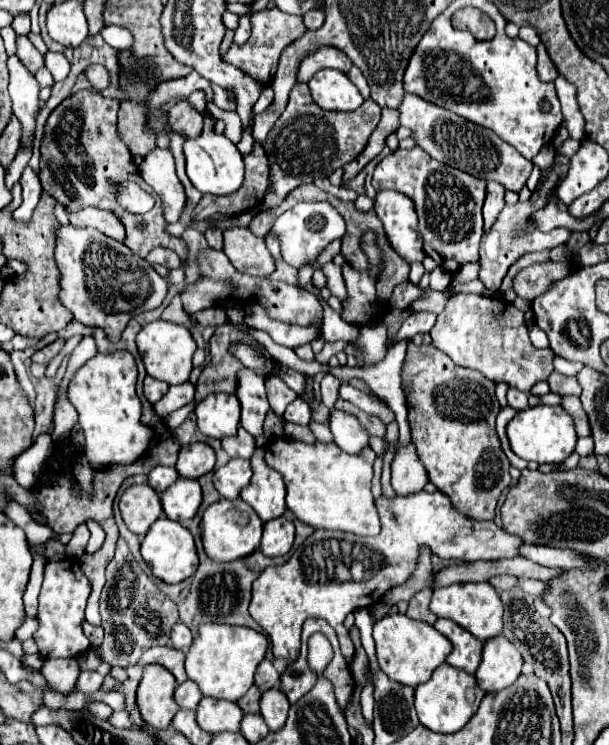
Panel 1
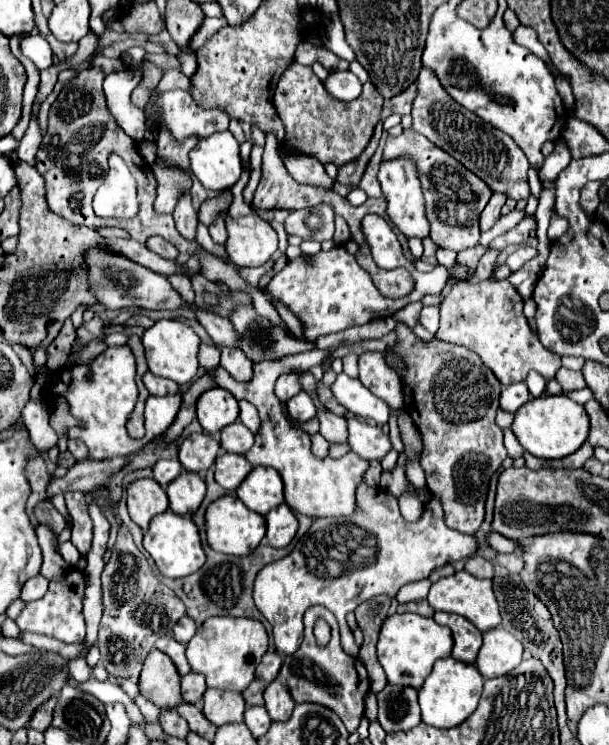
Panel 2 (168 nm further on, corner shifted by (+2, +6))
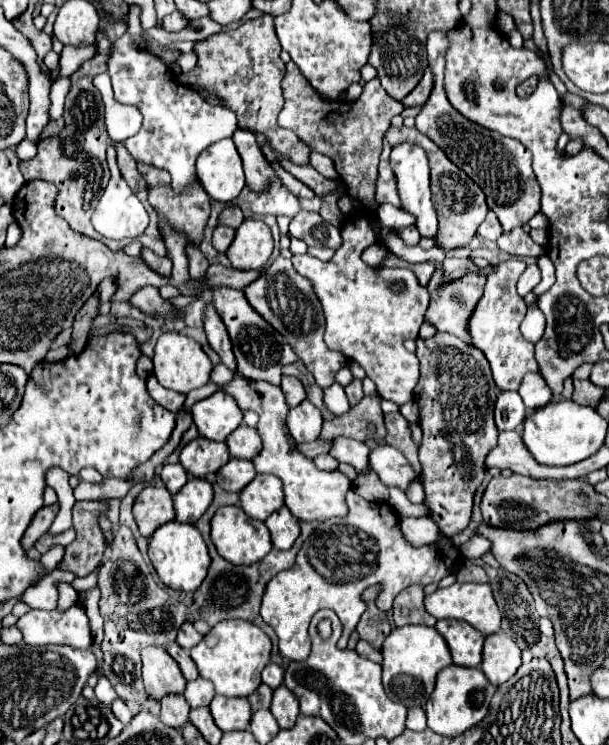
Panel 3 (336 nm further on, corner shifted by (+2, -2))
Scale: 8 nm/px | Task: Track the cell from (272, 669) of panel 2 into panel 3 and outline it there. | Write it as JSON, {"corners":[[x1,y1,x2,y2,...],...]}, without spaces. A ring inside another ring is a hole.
{"corners":[[273,662,267,664,261,672,261,680,263,680,263,684,267,684,269,688,275,690,283,682,283,668,279,664,273,664]]}

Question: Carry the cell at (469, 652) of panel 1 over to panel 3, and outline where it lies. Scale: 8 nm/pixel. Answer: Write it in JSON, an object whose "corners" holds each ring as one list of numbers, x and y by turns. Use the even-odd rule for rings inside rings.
{"corners":[[439,620,435,628,445,638,453,656,453,664,469,668,481,664,485,636,479,630,475,630,471,624,463,620]]}

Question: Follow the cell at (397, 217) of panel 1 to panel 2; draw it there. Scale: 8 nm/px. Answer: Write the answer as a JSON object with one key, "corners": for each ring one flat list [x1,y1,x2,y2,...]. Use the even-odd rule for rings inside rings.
{"corners":[[397,156,393,160,385,160,381,162,381,170,379,170,379,182,387,200,387,214,393,220,393,224,407,236,417,236,417,238,425,238,429,236,429,220,425,216,425,198,421,192,421,182,419,182,419,174,417,174,417,166,409,156]]}

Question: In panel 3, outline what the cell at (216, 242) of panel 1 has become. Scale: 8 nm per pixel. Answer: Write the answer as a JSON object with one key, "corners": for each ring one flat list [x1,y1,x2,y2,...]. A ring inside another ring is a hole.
{"corners":[[217,226,217,228,213,230,213,248,215,248,217,252,225,252,225,250,229,248,233,236,235,236,235,230,233,230,233,228]]}

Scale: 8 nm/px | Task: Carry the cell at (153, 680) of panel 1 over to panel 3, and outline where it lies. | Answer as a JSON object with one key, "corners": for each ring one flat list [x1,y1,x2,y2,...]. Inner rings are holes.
{"corners":[[149,646,141,652,143,656,143,682,149,698,161,700,169,694,183,694,185,678,177,662,167,654,165,648]]}

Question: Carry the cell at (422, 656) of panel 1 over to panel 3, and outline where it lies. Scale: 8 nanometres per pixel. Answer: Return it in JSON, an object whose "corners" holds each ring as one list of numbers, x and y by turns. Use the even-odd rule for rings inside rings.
{"corners":[[407,624,403,628,395,628,383,642,383,686,391,700,405,704,407,708,425,706,427,698,435,688,435,676,439,670,451,664,449,648,443,636,429,626]]}

